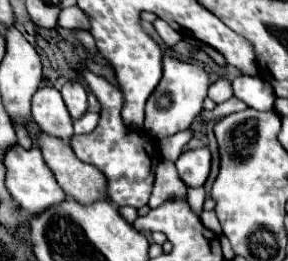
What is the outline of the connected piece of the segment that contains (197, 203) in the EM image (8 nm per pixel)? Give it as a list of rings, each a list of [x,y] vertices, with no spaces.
[[[187,188],[187,202],[193,208],[193,212],[201,214],[203,200],[205,200],[205,190],[203,188]]]

